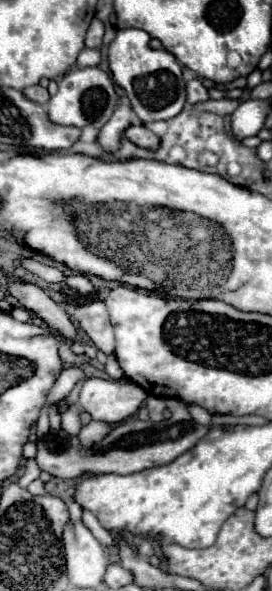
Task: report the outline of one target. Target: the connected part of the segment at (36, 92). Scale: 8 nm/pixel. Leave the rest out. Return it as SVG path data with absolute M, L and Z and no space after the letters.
M39 84L25 88L23 94L25 94L27 100L33 100L33 102L37 102L37 104L47 104L47 100L49 100L47 88L45 88L45 86L39 86Z

